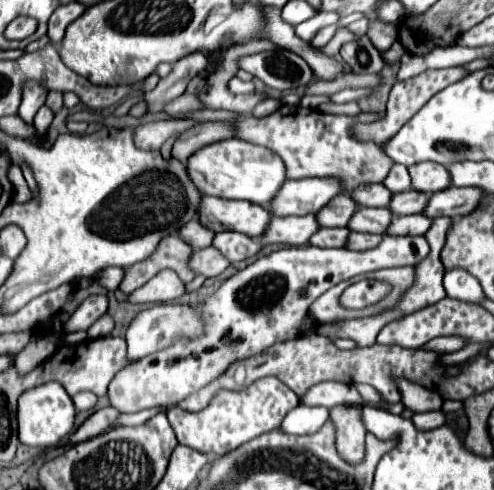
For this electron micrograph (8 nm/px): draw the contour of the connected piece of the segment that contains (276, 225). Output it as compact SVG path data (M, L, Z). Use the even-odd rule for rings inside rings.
M286 216L286 218L272 218L268 224L268 232L260 238L260 244L288 244L288 246L304 246L308 238L318 230L316 218L308 216Z

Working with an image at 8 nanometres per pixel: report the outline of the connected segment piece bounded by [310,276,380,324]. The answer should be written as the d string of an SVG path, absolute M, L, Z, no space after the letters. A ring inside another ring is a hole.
M356 276L356 278L350 278L350 280L344 280L336 286L332 286L328 292L324 292L314 304L312 304L312 316L318 324L326 324L326 322L334 322L334 320L352 320L352 318L362 318L362 316L372 316L374 312L378 314L380 310L368 306L368 308L362 308L362 310L346 310L342 304L340 304L340 296L342 292L354 284L356 280L362 280L362 278L368 278L368 276Z

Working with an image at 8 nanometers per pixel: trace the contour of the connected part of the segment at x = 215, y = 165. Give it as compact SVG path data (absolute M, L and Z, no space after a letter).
M238 138L220 140L218 144L208 144L200 148L200 152L194 152L188 158L186 168L196 188L200 188L200 194L232 200L248 200L260 206L268 206L268 202L276 196L278 188L286 180L284 162L280 160L278 154Z

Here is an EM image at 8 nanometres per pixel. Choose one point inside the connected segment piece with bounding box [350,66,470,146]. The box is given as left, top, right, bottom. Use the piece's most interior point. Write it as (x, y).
(407, 97)

